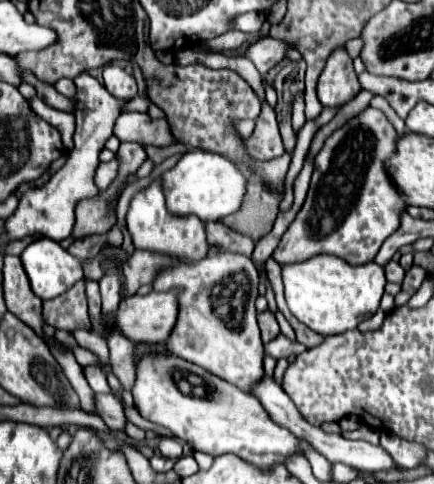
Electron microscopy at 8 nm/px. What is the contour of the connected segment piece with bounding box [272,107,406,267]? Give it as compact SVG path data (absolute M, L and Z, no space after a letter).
M366 107L362 113L352 117L348 123L344 123L324 141L322 149L314 157L314 173L306 201L296 213L294 221L288 225L286 233L282 235L278 247L272 253L272 259L280 267L290 263L302 263L320 253L342 257L352 265L362 265L376 257L384 239L398 229L400 211L406 207L404 199L400 197L398 189L392 185L388 171L384 167L384 161L396 149L396 137L398 135L392 123L386 119L386 115L374 107Z

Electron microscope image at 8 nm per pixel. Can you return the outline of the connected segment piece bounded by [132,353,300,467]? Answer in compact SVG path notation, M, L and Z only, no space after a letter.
M146 353L134 365L136 381L132 385L132 397L138 413L154 425L170 429L178 439L190 441L196 451L214 457L234 453L258 467L272 467L284 463L288 455L300 453L300 439L288 429L274 425L260 401L242 393L236 385L168 353Z

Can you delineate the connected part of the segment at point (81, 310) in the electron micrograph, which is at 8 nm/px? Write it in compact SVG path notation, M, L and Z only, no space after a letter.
M78 281L72 289L42 303L42 319L54 321L54 327L74 331L88 323L88 305L84 295L84 281Z

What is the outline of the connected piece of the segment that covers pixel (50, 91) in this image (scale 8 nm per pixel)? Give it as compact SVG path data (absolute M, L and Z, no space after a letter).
M22 71L22 77L24 77L26 83L30 83L30 85L36 87L38 97L40 97L46 105L50 105L50 107L54 107L54 109L60 109L60 111L66 111L66 113L74 113L74 101L68 99L68 97L64 97L64 95L60 95L52 85L46 85L46 83L38 81L34 75L24 73L24 71Z

